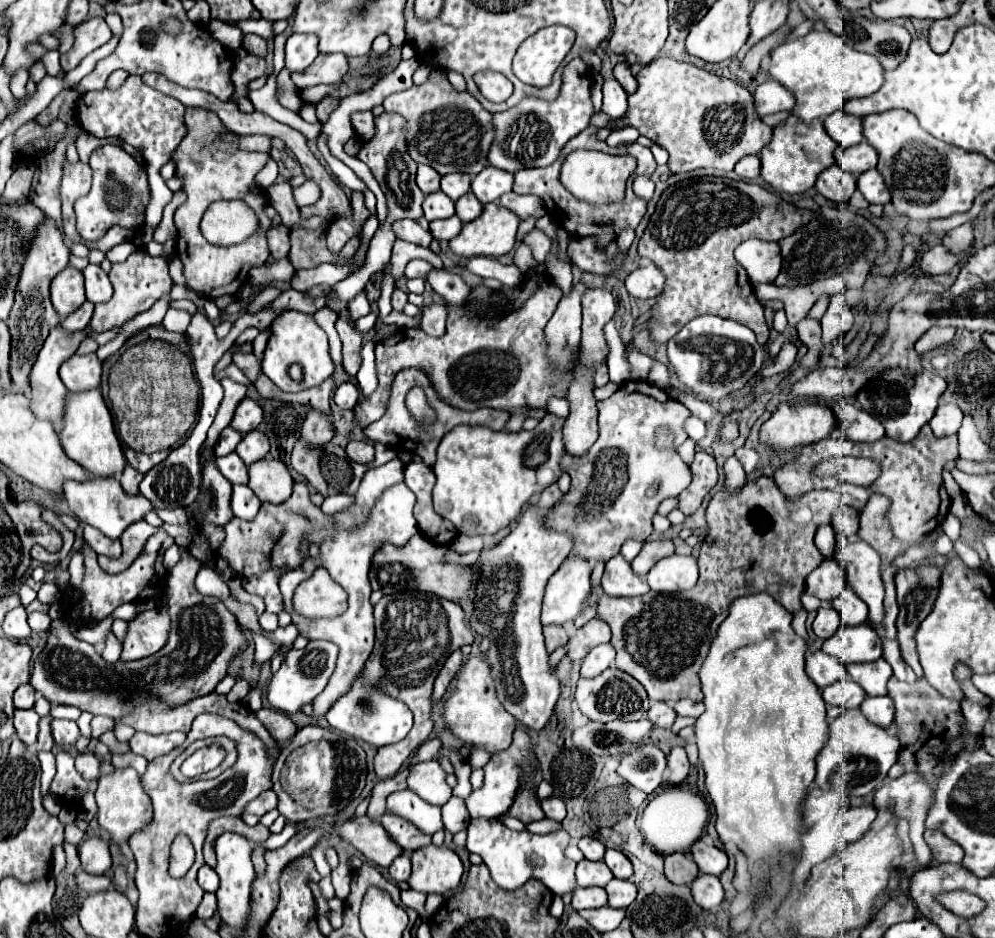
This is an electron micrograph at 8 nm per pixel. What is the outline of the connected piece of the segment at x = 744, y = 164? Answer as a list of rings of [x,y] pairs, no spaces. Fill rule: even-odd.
[[[747,155],[735,165],[735,173],[743,179],[755,179],[759,175],[759,171],[761,171],[761,163],[759,163],[757,155]]]

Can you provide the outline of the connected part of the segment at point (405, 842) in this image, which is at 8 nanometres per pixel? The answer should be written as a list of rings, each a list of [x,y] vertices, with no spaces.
[[[385,813],[381,817],[381,825],[385,827],[387,833],[393,835],[393,839],[403,847],[403,851],[415,851],[431,843],[431,835],[421,833],[417,827],[413,827],[407,819],[397,817],[393,813]]]

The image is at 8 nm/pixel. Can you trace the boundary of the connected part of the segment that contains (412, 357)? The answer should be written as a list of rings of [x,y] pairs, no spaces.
[[[545,277],[545,279],[539,281],[539,289],[519,309],[515,309],[509,317],[503,317],[499,323],[487,325],[483,321],[475,321],[473,317],[463,315],[463,307],[447,305],[449,317],[447,317],[447,333],[443,337],[429,337],[425,331],[401,329],[395,335],[379,341],[377,347],[375,347],[379,387],[371,397],[363,399],[361,405],[357,405],[353,409],[355,421],[361,427],[367,427],[369,423],[383,417],[383,413],[387,411],[387,403],[389,403],[391,381],[393,381],[395,373],[405,369],[405,367],[423,369],[427,373],[427,377],[433,381],[433,387],[437,389],[439,397],[443,401],[449,401],[449,405],[465,409],[465,411],[475,411],[475,409],[481,409],[481,407],[509,411],[509,407],[515,409],[515,407],[523,407],[523,405],[533,407],[533,409],[547,409],[547,401],[551,397],[561,397],[561,399],[567,397],[569,385],[575,379],[575,371],[577,371],[577,365],[579,365],[579,351],[573,355],[573,359],[569,361],[569,365],[561,373],[555,373],[553,363],[547,357],[549,343],[545,339],[545,325],[551,319],[551,315],[555,311],[555,303],[560,301],[562,295],[559,285],[551,277]]]

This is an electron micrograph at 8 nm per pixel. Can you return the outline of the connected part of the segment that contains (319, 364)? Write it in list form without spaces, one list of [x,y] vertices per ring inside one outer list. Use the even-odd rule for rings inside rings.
[[[285,311],[281,317],[277,317],[271,325],[271,337],[267,341],[261,369],[263,373],[285,393],[299,393],[303,389],[311,389],[319,385],[323,379],[327,379],[333,373],[333,363],[329,357],[329,345],[325,331],[315,323],[313,315],[301,313],[301,311]],[[299,365],[301,377],[293,379],[289,375],[289,367]]]

